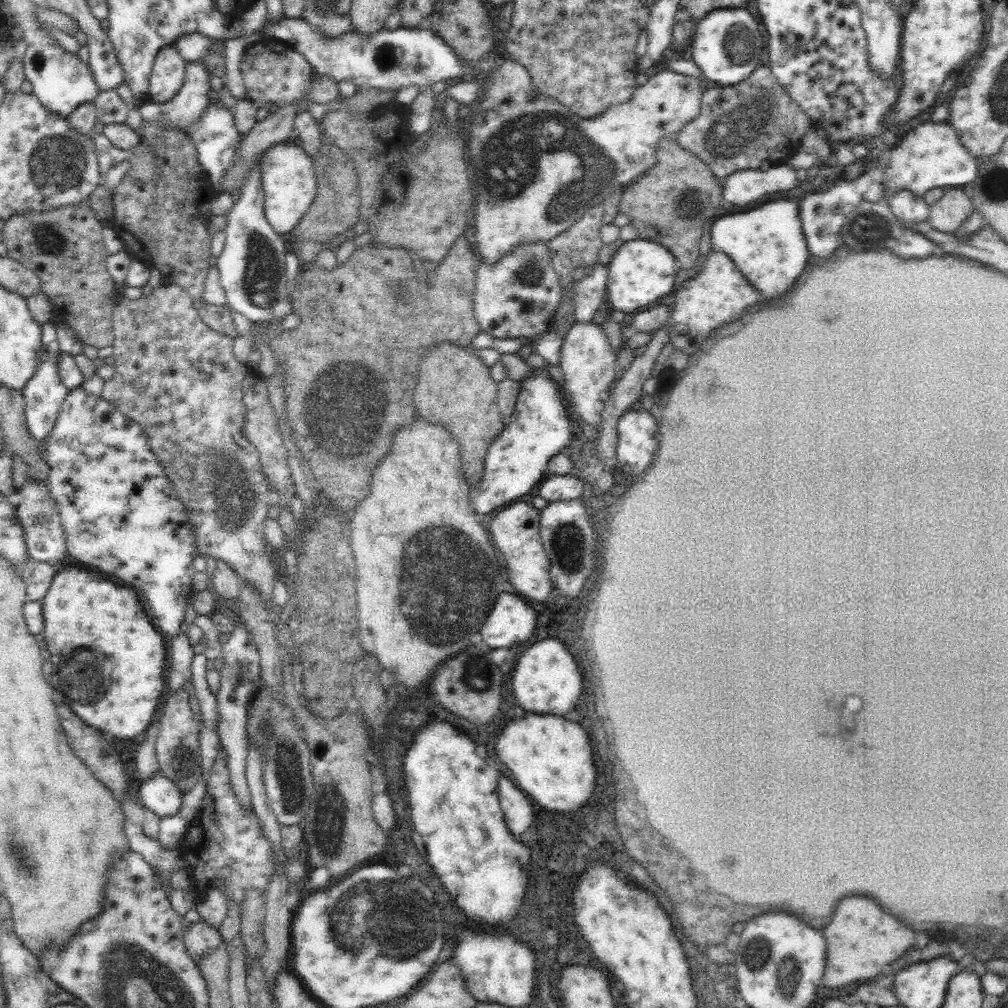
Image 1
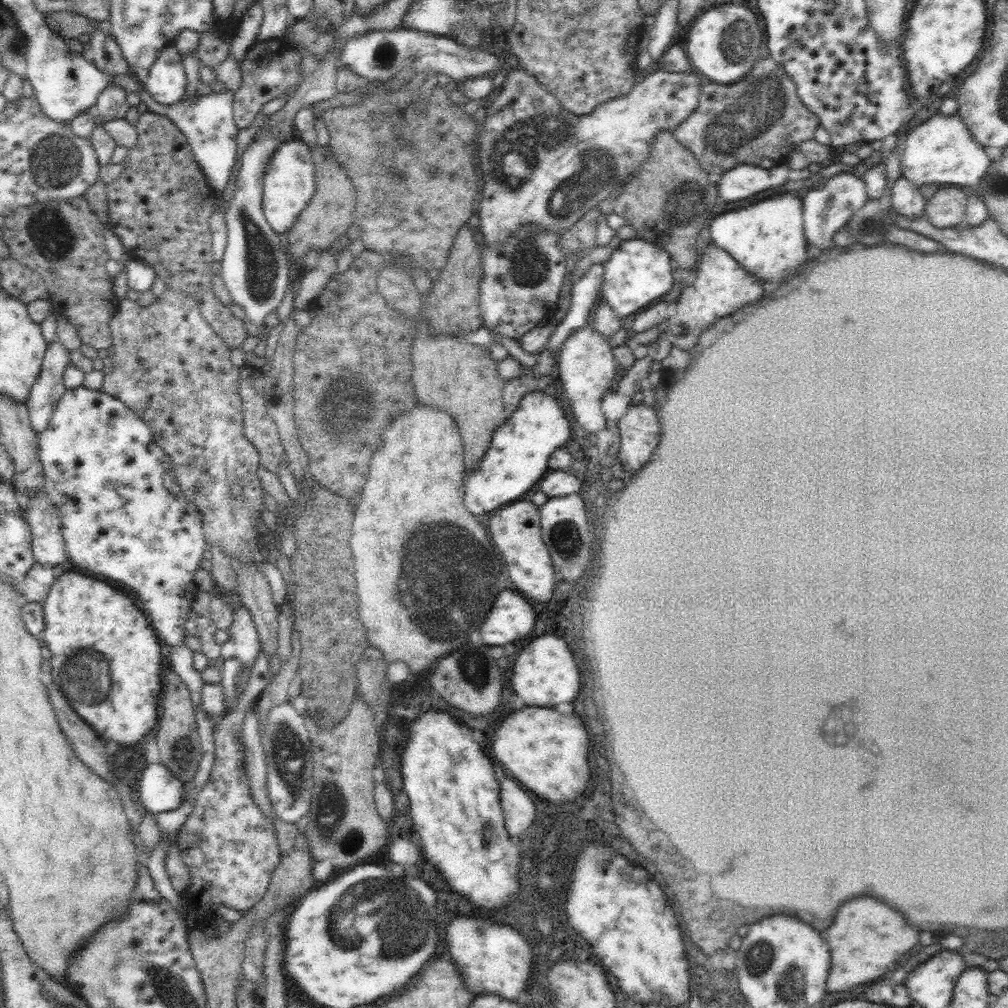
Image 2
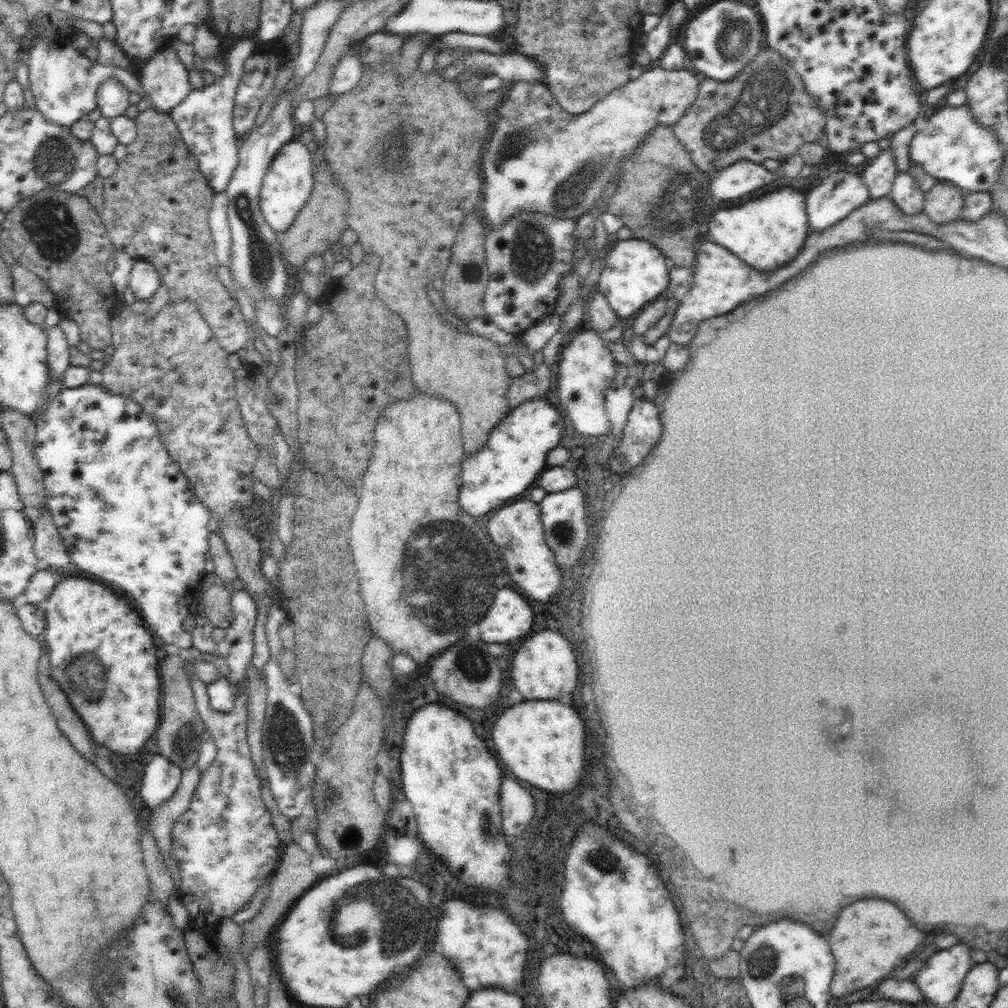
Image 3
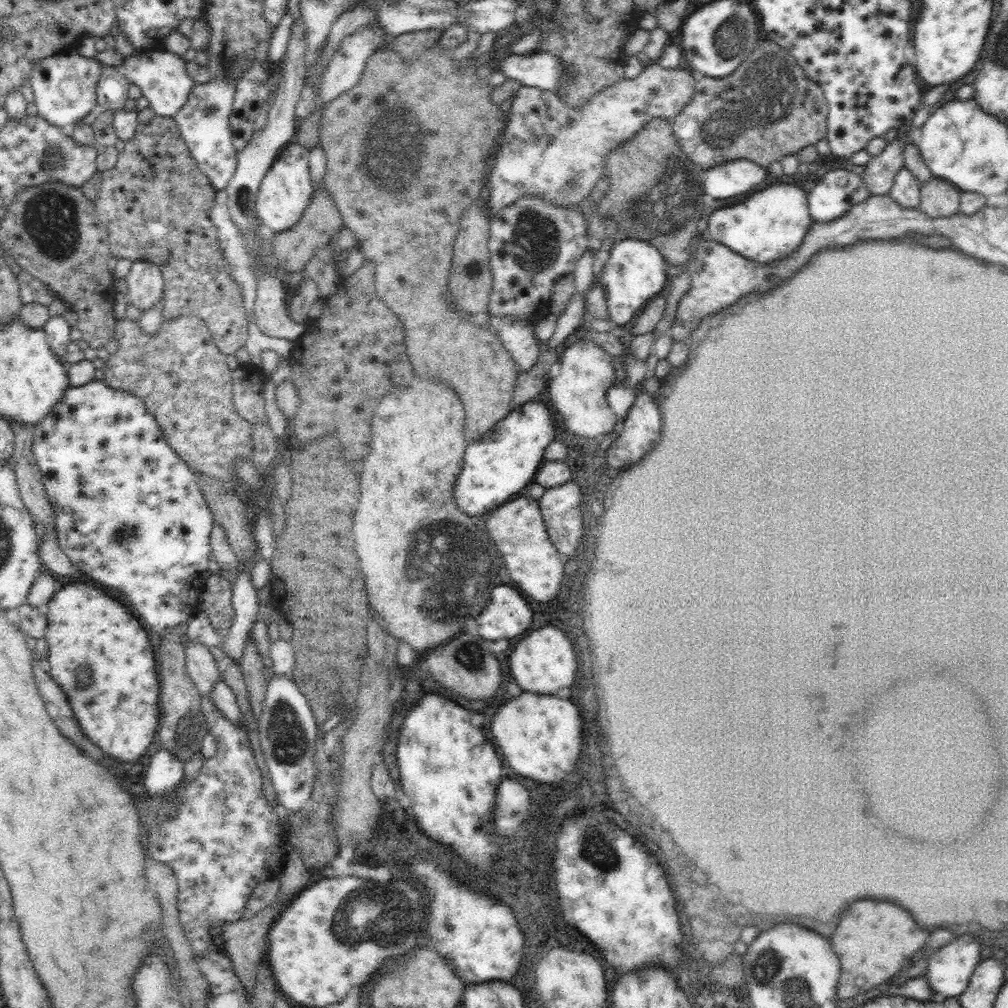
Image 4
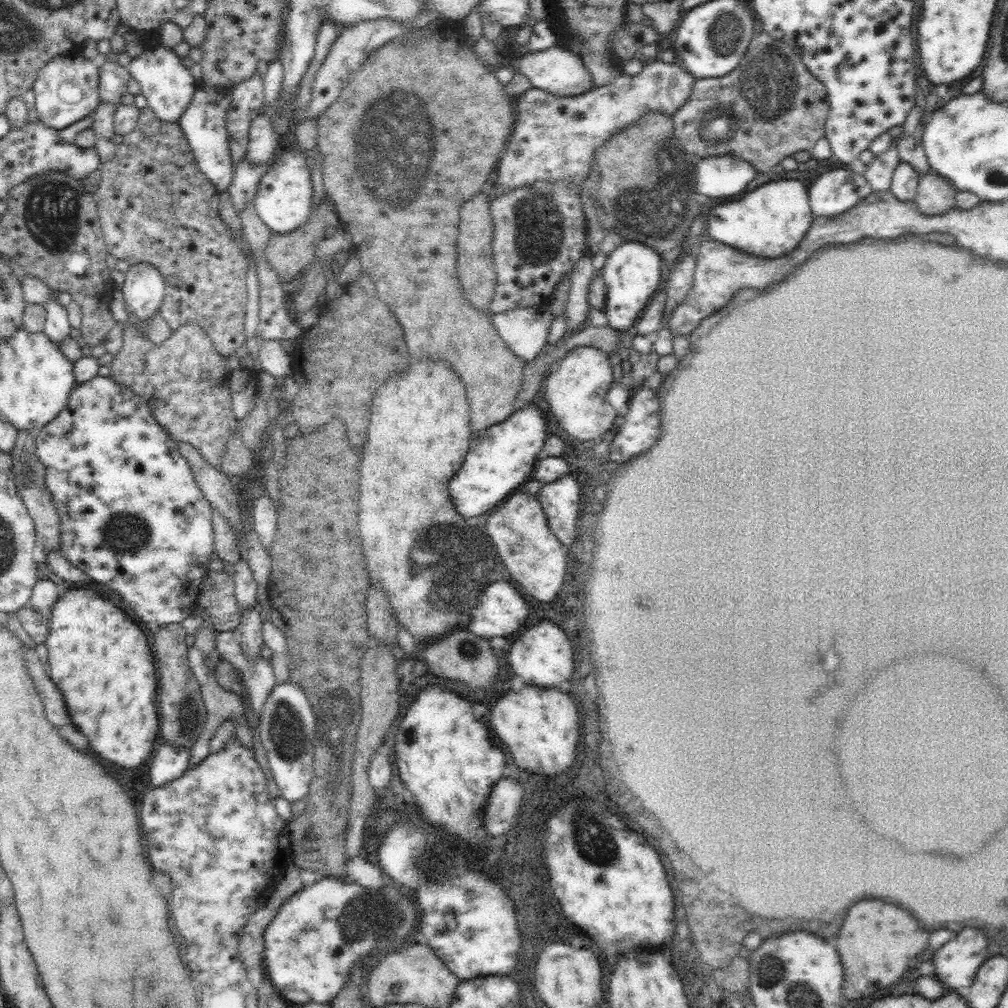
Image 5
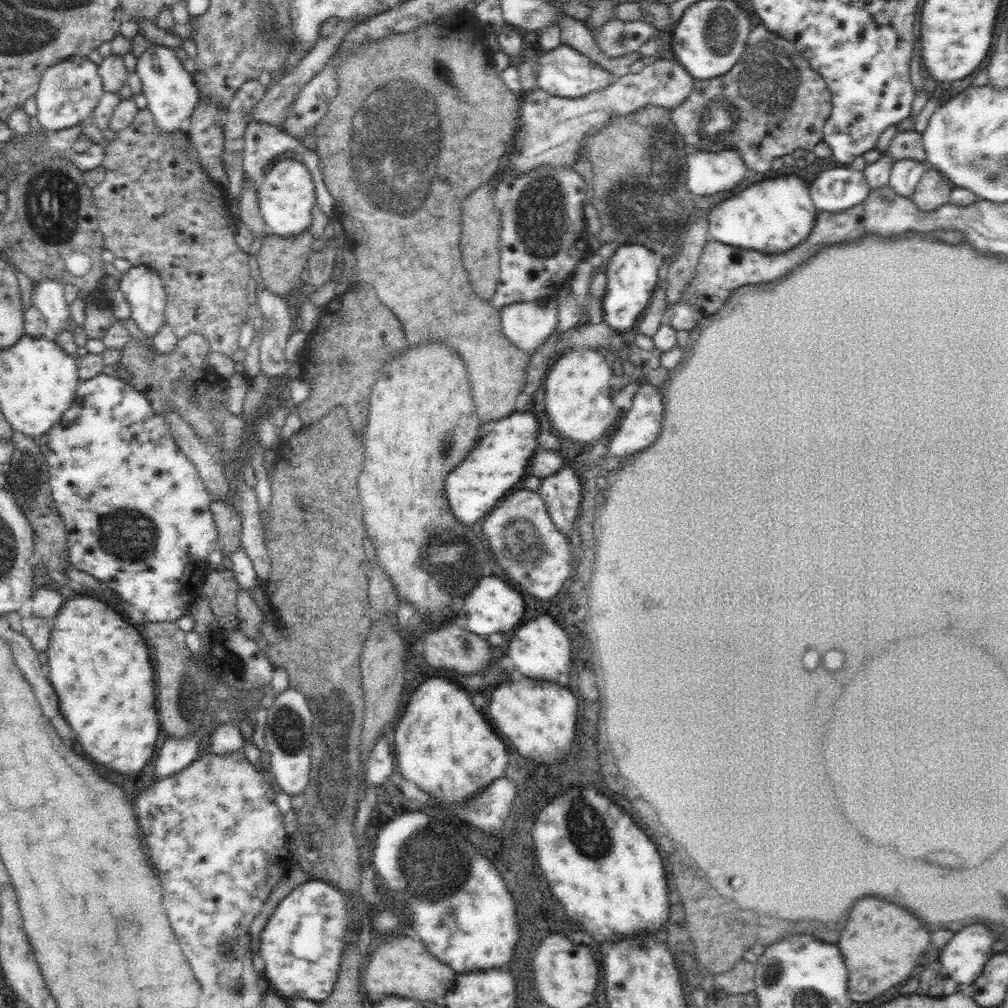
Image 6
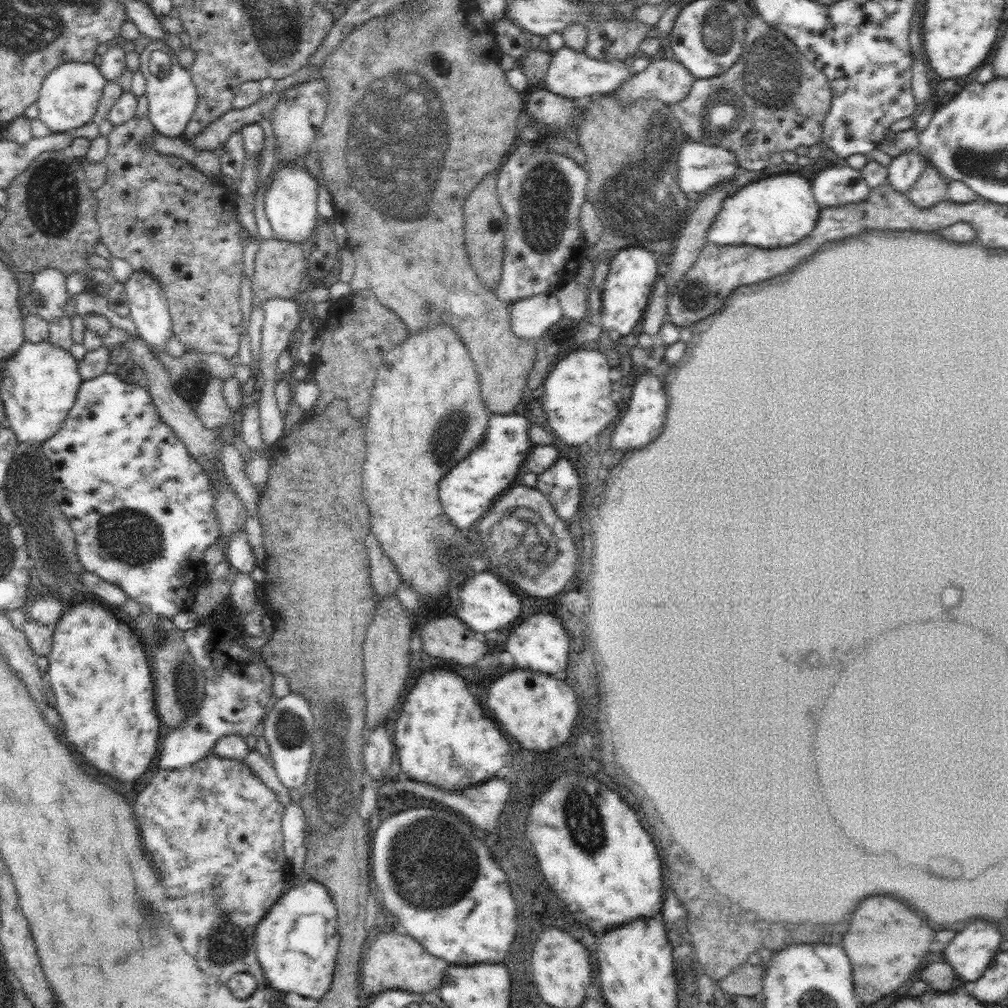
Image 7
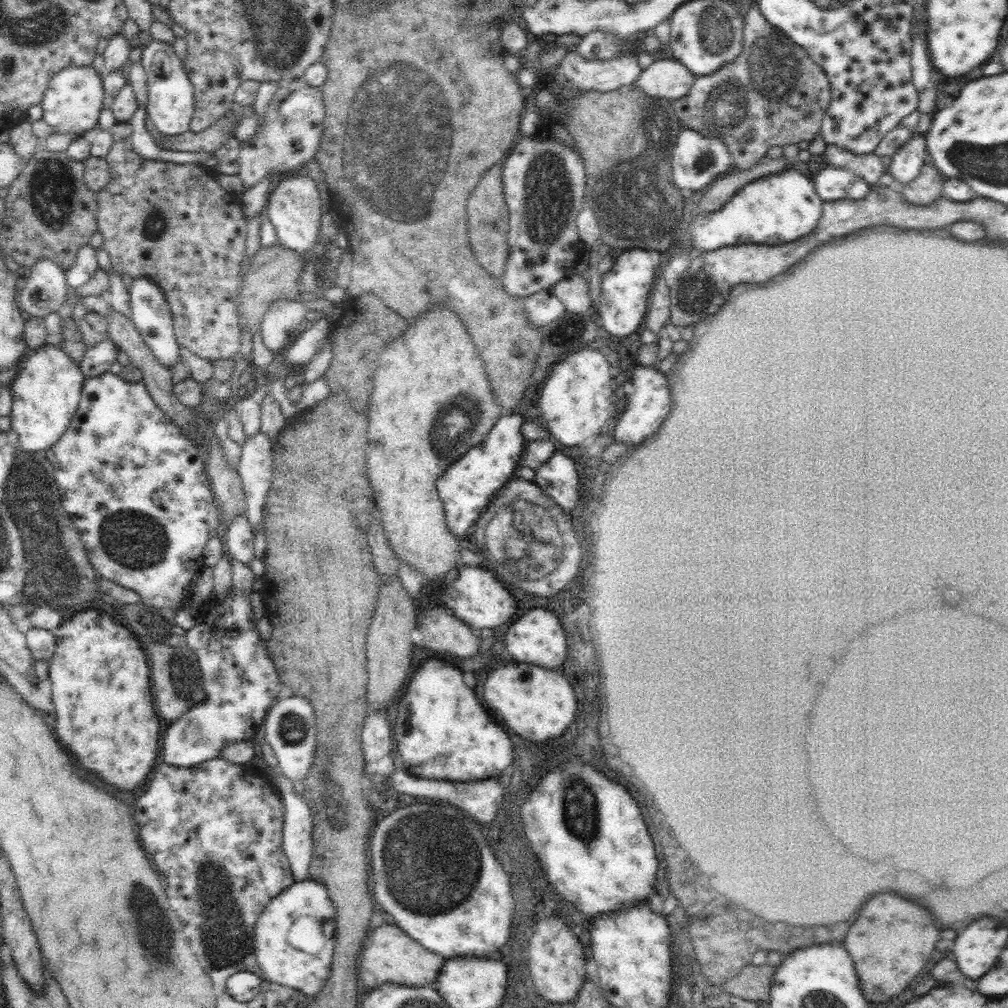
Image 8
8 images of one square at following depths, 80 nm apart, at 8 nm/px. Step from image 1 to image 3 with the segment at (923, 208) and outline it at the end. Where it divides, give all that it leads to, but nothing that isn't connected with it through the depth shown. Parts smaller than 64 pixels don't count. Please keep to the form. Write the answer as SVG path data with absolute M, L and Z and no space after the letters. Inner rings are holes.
M898 172L888 195L900 210L908 216L923 211L925 192L908 172Z

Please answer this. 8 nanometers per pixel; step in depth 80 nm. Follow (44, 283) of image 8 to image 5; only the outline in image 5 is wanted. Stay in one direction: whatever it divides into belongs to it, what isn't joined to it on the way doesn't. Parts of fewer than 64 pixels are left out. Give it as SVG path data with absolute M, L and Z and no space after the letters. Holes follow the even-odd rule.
M50 287L50 297L48 297L46 305L43 306L44 312L46 312L43 331L56 346L60 346L60 343L70 336L69 332L71 330L71 325L68 321L68 312L58 302L58 293L57 289L54 290Z

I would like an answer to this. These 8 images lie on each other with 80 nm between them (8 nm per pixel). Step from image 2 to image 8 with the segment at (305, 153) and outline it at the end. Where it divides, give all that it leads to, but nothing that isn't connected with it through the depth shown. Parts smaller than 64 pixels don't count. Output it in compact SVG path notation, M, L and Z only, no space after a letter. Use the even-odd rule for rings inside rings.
M309 175L282 178L270 192L265 209L270 222L274 225L277 241L286 249L295 250L304 260L313 255L312 247L319 240L321 214L324 211L322 200L314 179Z

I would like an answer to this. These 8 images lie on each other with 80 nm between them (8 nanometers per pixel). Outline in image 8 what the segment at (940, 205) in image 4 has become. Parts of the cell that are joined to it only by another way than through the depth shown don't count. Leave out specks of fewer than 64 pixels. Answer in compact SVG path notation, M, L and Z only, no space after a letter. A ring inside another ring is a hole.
M926 162L920 174L910 184L902 184L896 188L912 204L932 204L938 197L944 196L945 178L933 164Z

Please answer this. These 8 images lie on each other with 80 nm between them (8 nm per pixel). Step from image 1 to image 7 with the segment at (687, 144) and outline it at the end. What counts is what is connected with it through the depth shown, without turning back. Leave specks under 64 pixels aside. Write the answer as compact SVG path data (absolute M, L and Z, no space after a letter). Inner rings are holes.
M759 14L746 22L746 30L739 59L721 75L695 80L687 97L672 106L672 112L687 138L731 150L742 168L770 172L769 160L774 152L814 146L821 140L823 122L831 109L832 91L826 76L810 64L790 40L782 40L782 33L766 24Z

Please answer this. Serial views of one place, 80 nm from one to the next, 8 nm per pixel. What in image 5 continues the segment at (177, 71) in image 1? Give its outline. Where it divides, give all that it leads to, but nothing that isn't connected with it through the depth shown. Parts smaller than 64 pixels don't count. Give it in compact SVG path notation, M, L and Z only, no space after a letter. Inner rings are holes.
M164 45L152 50L145 50L134 57L127 69L130 71L131 79L136 80L140 86L140 92L147 98L147 105L153 113L164 122L179 122L185 113L185 108L190 104L193 92L198 88L198 80L190 73L173 49Z

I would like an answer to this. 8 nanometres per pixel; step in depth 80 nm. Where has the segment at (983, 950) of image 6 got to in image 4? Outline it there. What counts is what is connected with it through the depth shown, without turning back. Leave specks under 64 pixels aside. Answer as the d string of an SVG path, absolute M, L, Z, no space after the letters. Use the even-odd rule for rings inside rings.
M970 934L960 936L930 956L924 976L935 990L935 999L958 998L981 960L980 942Z

